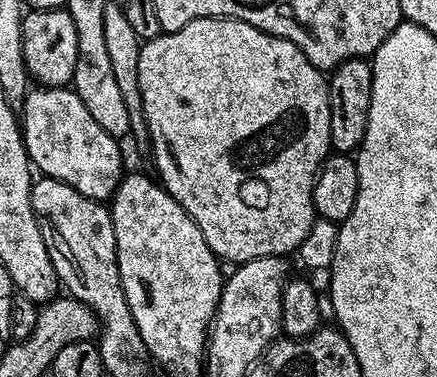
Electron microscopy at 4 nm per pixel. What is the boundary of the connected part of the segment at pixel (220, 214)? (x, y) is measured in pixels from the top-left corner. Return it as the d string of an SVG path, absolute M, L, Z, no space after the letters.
M196 19L183 25L183 29L167 31L142 42L139 53L139 93L143 97L143 113L147 117L148 146L153 147L153 163L157 166L156 178L165 192L179 201L191 221L199 225L203 241L207 241L218 260L240 265L259 257L285 257L288 251L296 252L315 220L313 182L317 179L318 169L331 154L329 85L322 71L311 65L311 61L307 61L304 53L291 41L261 31L241 19Z

